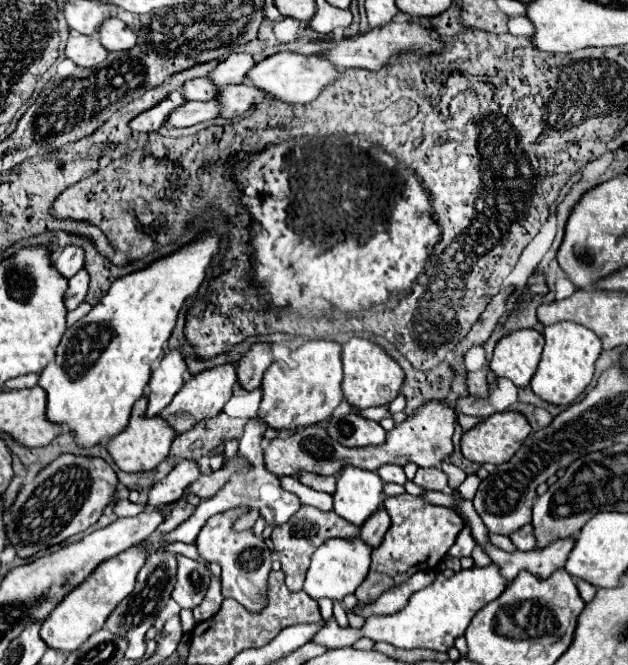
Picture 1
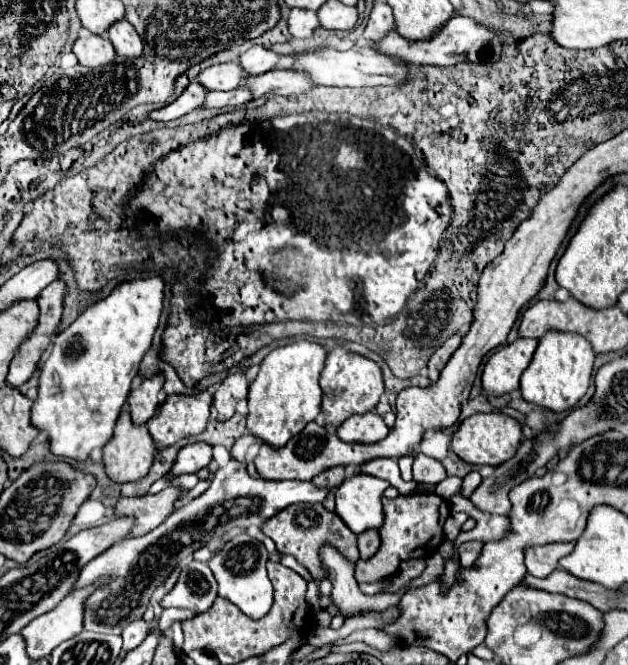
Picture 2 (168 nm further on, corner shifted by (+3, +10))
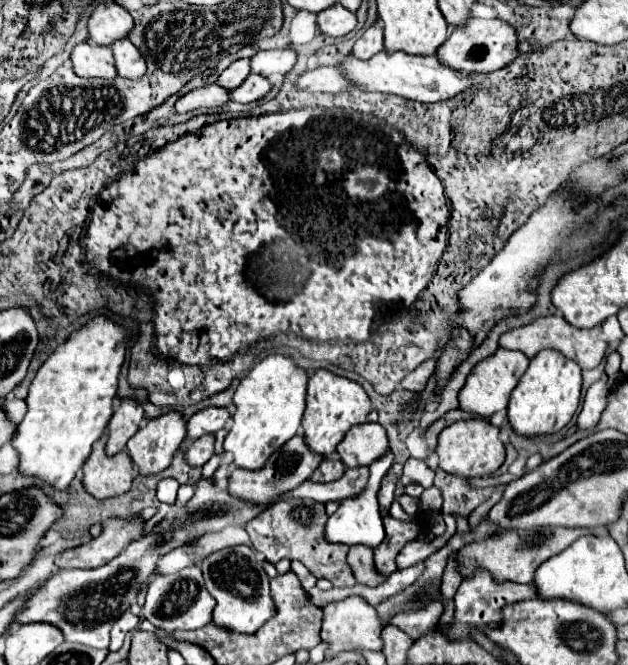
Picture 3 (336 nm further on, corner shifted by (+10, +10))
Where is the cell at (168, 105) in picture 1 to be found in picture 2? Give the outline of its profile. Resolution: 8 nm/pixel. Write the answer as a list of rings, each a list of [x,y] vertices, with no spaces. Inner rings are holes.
[[[189,82],[189,86],[183,90],[181,96],[177,96],[171,104],[149,112],[149,118],[151,120],[163,120],[163,122],[175,120],[175,118],[199,108],[203,102],[203,96],[205,96],[205,88],[199,82]]]

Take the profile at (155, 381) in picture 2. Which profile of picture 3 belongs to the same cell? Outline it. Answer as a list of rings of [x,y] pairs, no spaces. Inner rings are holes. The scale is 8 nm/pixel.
[[[122,400],[120,406],[114,410],[110,422],[108,422],[108,442],[106,442],[106,454],[114,456],[126,448],[126,442],[130,436],[136,434],[140,428],[140,422],[144,418],[144,410],[134,400]]]

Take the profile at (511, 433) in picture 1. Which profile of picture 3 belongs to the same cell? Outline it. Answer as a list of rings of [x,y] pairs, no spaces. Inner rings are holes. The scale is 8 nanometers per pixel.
[[[466,420],[466,422],[456,422],[448,428],[444,428],[438,434],[438,444],[436,444],[436,454],[438,454],[438,466],[454,476],[460,478],[474,478],[474,476],[486,476],[496,472],[502,462],[504,462],[504,444],[498,438],[498,428],[492,426],[488,420]]]

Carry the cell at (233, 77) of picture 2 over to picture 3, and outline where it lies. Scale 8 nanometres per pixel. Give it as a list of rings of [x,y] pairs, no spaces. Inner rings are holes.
[[[242,58],[242,60],[236,60],[232,62],[218,78],[218,84],[228,88],[228,90],[234,90],[238,88],[250,74],[250,58]]]

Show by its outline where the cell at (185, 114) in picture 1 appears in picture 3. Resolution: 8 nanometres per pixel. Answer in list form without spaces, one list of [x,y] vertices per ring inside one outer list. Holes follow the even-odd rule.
[[[250,74],[250,78],[246,78],[246,82],[244,82],[240,88],[232,90],[230,100],[242,102],[242,104],[258,102],[258,100],[262,100],[270,90],[272,90],[270,80],[266,80],[266,78],[260,76],[260,74]]]

